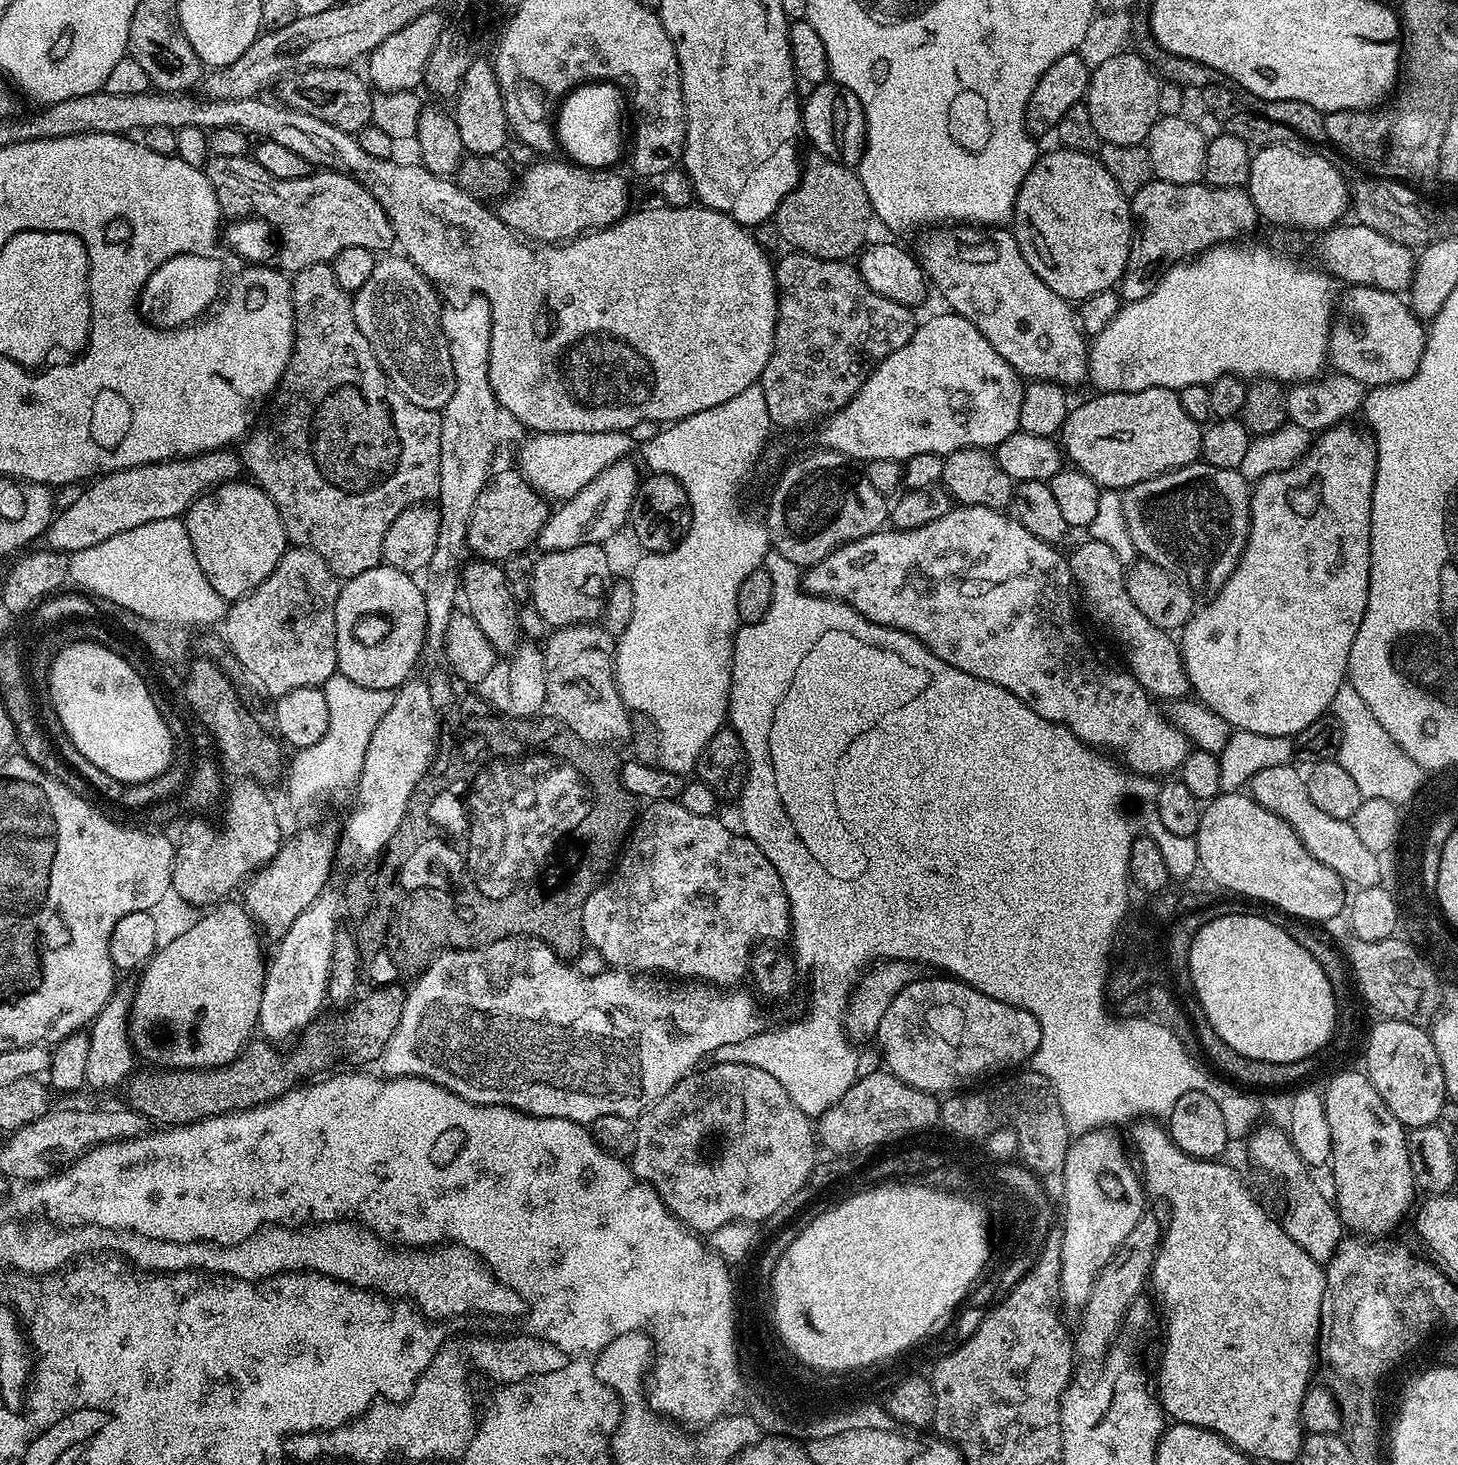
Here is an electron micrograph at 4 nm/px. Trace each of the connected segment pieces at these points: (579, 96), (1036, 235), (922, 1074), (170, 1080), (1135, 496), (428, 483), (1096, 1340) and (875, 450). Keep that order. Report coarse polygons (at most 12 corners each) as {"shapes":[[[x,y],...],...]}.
{"shapes":[[[581,84],[554,130],[579,167],[604,170],[622,150],[623,91]],[[1043,153],[1010,228],[1081,302],[1119,285],[1129,197],[1093,153]],[[955,978],[908,984],[874,1040],[914,1090],[1031,1061],[1034,1014]],[[405,989],[361,995],[293,1056],[253,1039],[221,1068],[137,1071],[127,1107],[199,1124],[335,1060],[379,1061]],[[1197,462],[1123,489],[1130,545],[1215,594],[1248,541],[1249,481]],[[331,263],[239,445],[337,578],[439,497],[440,417],[389,382]],[[1146,1214],[1105,1266],[1074,1336],[1095,1377],[1149,1283],[1162,1220]],[[951,310],[827,417],[853,462],[995,449],[1025,385]]]}

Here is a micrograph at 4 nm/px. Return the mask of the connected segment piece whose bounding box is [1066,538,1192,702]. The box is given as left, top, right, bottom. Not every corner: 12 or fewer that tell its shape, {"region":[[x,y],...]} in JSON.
{"region":[[1111,544],[1066,556],[1075,587],[1153,698],[1192,687],[1171,631],[1134,606]]}

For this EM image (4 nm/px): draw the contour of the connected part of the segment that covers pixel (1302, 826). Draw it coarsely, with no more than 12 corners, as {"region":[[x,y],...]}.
{"region":[[1289,763],[1258,770],[1252,799],[1285,820],[1345,885],[1365,888],[1377,859],[1351,820],[1310,802]]}

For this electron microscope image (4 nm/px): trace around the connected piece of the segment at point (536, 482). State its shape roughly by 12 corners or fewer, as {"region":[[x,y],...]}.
{"region":[[545,432],[518,471],[569,500],[634,443],[628,432]]}

